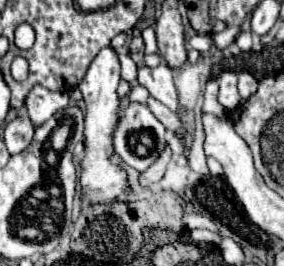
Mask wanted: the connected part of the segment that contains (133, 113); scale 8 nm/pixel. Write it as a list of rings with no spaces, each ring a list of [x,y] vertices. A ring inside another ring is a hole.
[[[128,103],[120,111],[118,125],[116,125],[114,133],[112,133],[112,143],[114,143],[114,153],[122,159],[122,163],[126,163],[126,165],[130,165],[130,167],[134,167],[138,171],[144,171],[144,169],[148,169],[152,165],[156,155],[160,155],[160,151],[166,147],[166,127],[152,115],[152,111],[146,105]],[[144,127],[154,133],[156,151],[152,155],[148,155],[148,157],[138,157],[136,153],[132,153],[128,137],[130,137],[130,133],[140,131]]]

